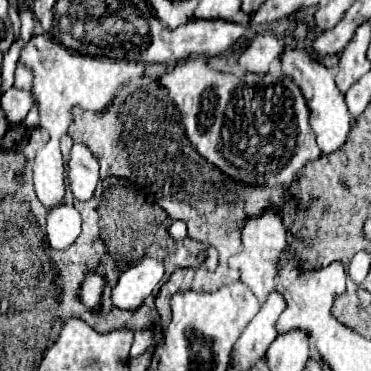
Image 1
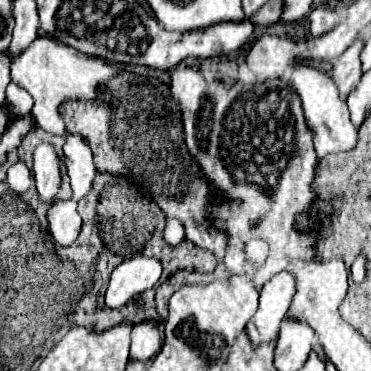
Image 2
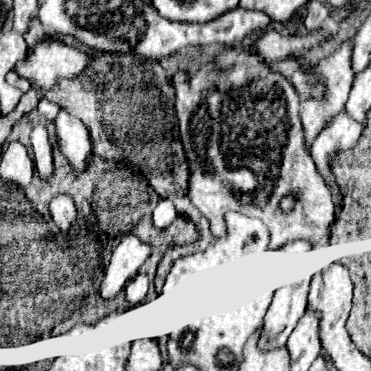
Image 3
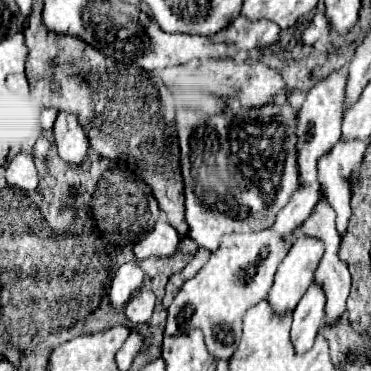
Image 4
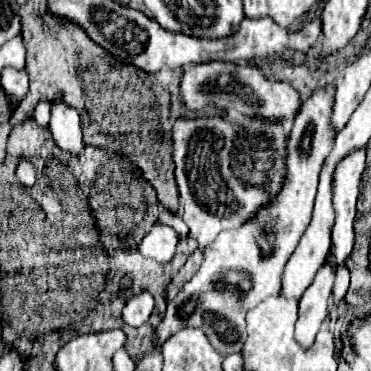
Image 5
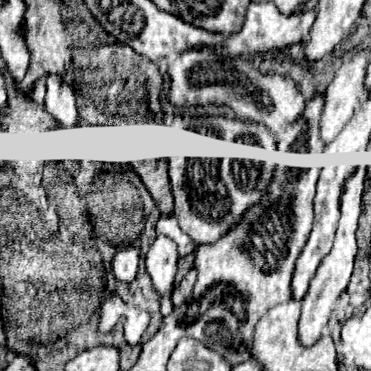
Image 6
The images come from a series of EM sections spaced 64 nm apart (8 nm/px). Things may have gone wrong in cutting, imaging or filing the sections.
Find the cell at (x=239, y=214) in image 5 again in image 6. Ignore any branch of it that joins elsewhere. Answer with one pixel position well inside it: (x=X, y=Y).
(x=212, y=188)

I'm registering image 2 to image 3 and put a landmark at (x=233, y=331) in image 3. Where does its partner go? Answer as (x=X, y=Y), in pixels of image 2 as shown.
(x=228, y=311)

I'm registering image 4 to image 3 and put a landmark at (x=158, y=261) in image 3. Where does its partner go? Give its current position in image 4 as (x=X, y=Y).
(x=163, y=283)

